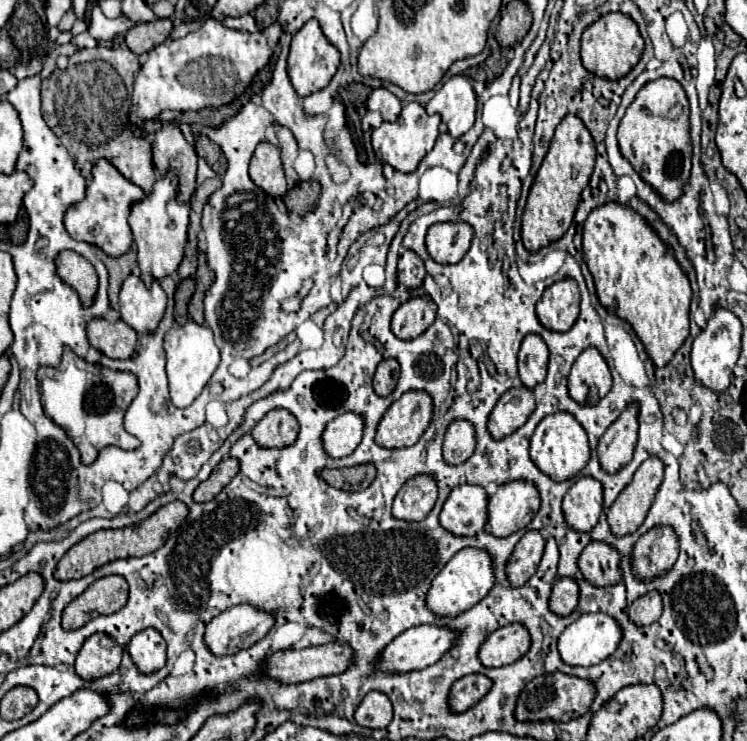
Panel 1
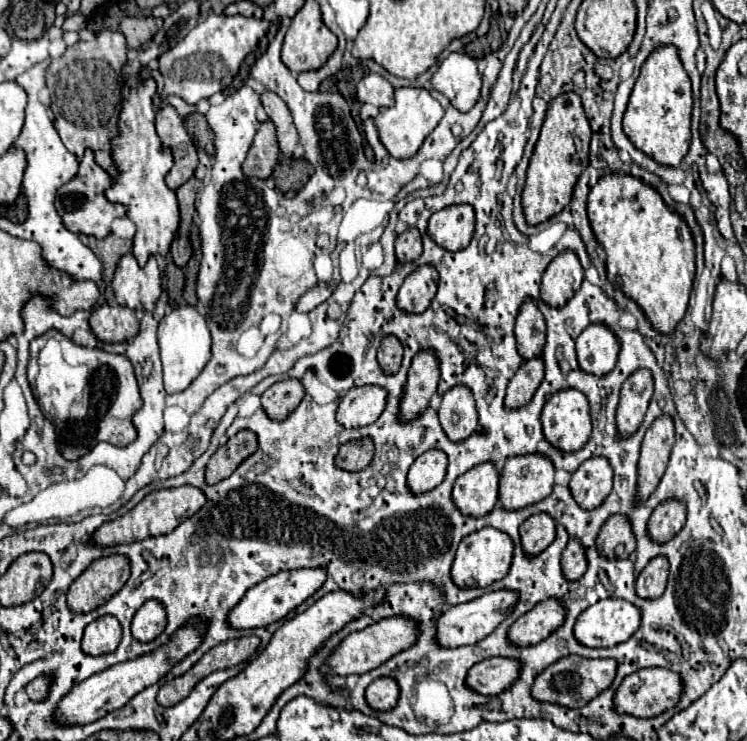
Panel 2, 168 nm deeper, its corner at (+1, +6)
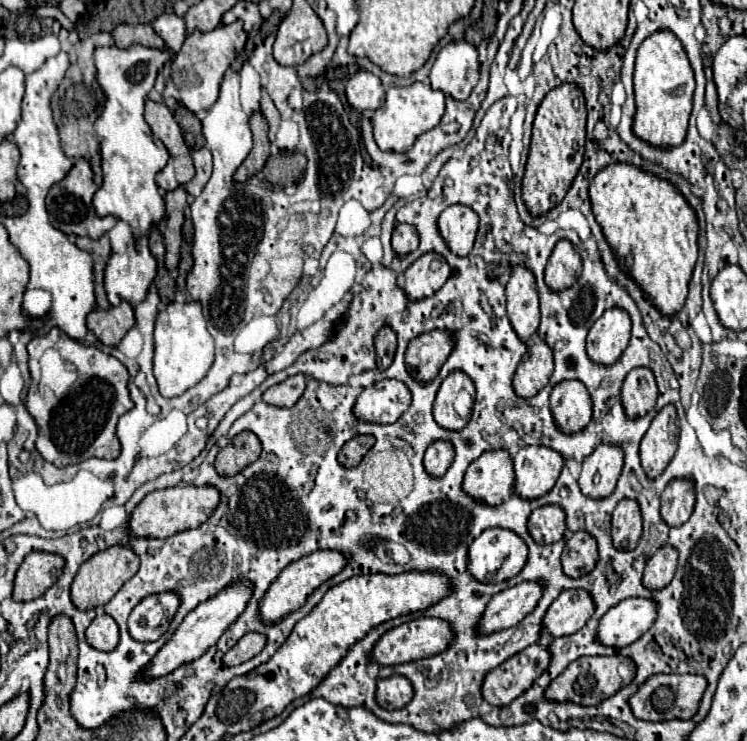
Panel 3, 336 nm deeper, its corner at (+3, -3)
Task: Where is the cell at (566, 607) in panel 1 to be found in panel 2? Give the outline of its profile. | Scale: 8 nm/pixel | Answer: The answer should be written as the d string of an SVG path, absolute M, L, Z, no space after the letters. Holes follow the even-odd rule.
M575 538L569 540L569 544L561 556L561 568L569 582L575 582L585 574L587 560L585 560L585 552L583 552L583 546L579 544L579 540L575 540Z

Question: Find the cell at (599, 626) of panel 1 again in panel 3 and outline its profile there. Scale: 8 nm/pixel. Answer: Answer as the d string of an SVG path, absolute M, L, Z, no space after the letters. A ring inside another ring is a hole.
M629 597L611 607L597 629L597 639L603 645L621 649L635 643L657 619L657 603L653 599Z

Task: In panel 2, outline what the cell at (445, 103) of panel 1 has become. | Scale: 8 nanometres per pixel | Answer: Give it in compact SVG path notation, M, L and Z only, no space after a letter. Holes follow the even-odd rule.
M451 52L433 74L431 90L437 90L445 98L449 98L449 102L459 112L471 110L471 106L475 106L475 102L479 100L481 92L477 62L463 52Z

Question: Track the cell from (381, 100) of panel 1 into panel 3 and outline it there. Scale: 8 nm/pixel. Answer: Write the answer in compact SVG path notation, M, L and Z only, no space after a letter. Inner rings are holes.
M363 69L347 79L345 95L347 95L347 101L357 111L377 109L385 101L385 89L381 85L381 79L369 71L363 71Z

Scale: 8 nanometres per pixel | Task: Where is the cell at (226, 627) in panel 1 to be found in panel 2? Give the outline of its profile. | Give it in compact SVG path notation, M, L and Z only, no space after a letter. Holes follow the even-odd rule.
M291 570L291 572L279 572L275 576L265 578L263 582L255 584L233 608L231 614L227 614L227 624L235 630L249 630L259 626L269 626L271 622L283 620L289 612L293 612L301 602L305 602L311 594L315 594L325 582L325 570Z

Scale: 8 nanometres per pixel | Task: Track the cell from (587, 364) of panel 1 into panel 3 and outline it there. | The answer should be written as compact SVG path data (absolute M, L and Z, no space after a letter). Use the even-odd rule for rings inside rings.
M621 307L607 309L591 327L587 353L595 363L615 363L625 351L631 337L631 317Z

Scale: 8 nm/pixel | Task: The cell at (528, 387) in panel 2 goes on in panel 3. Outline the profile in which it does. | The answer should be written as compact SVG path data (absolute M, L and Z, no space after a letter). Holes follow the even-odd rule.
M533 341L523 355L515 377L513 387L519 397L533 397L549 383L549 375L553 373L553 353L545 341Z

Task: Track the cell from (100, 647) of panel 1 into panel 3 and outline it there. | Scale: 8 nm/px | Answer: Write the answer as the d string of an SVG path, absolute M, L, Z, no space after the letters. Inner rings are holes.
M99 613L87 627L87 643L99 651L113 651L119 643L119 627L107 613Z

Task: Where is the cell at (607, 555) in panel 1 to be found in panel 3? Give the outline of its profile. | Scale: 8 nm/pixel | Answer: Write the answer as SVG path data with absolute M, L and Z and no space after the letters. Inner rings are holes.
M623 499L613 511L613 543L617 549L635 549L641 537L641 509L633 499Z

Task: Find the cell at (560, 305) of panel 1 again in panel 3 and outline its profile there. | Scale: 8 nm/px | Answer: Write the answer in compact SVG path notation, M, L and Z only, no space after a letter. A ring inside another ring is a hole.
M561 239L549 257L545 267L545 283L553 291L563 291L571 287L581 275L581 255L573 243Z

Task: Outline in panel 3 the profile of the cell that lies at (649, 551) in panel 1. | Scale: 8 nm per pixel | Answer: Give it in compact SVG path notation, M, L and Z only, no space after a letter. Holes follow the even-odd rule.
M673 479L661 495L661 517L667 525L683 525L695 505L695 491L691 479Z

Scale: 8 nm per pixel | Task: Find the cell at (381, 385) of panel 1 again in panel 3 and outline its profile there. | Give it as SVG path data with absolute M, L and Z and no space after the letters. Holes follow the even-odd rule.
M389 325L379 329L375 337L375 349L377 349L377 367L379 371L385 371L393 363L395 349L397 349L397 337Z

